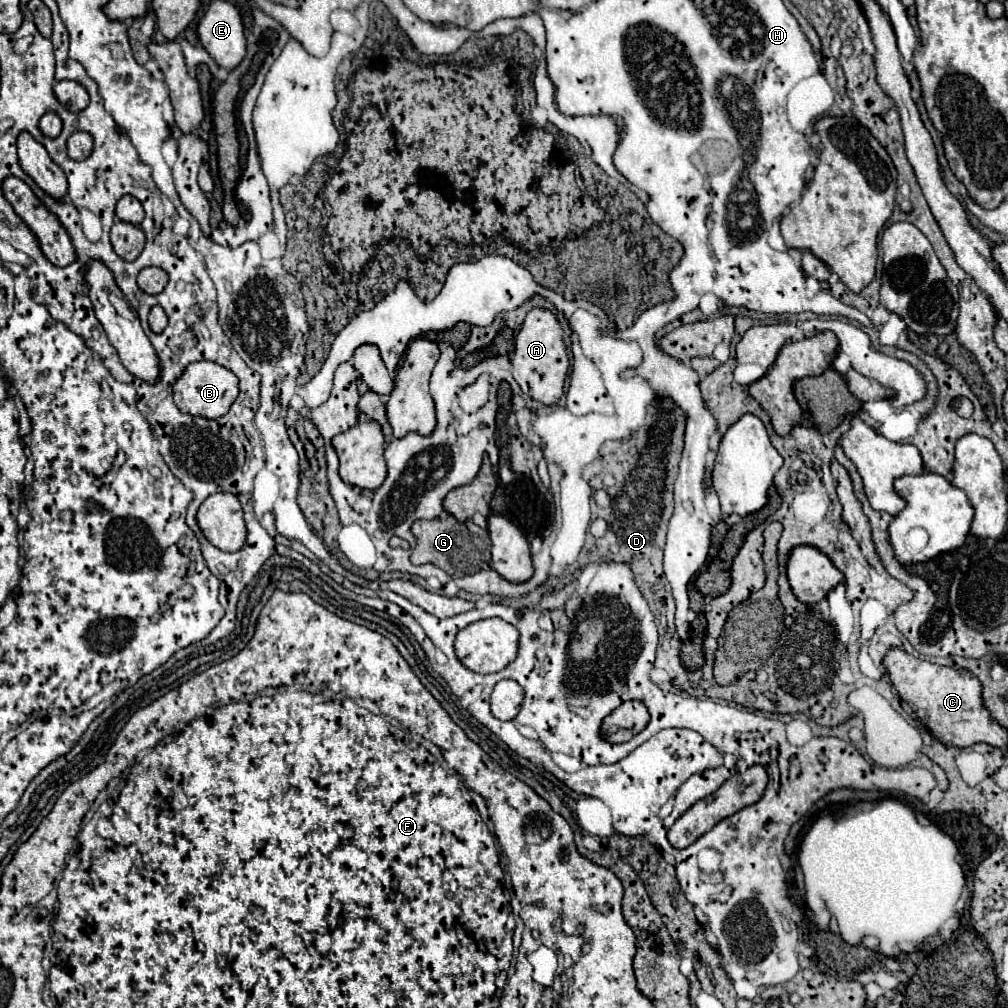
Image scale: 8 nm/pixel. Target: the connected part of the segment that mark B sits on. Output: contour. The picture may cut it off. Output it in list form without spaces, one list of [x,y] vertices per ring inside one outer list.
[[[208,360],[188,364],[182,376],[174,382],[174,402],[178,410],[192,416],[208,418],[208,420],[224,416],[230,410],[236,396],[238,396],[238,378],[230,370]]]

